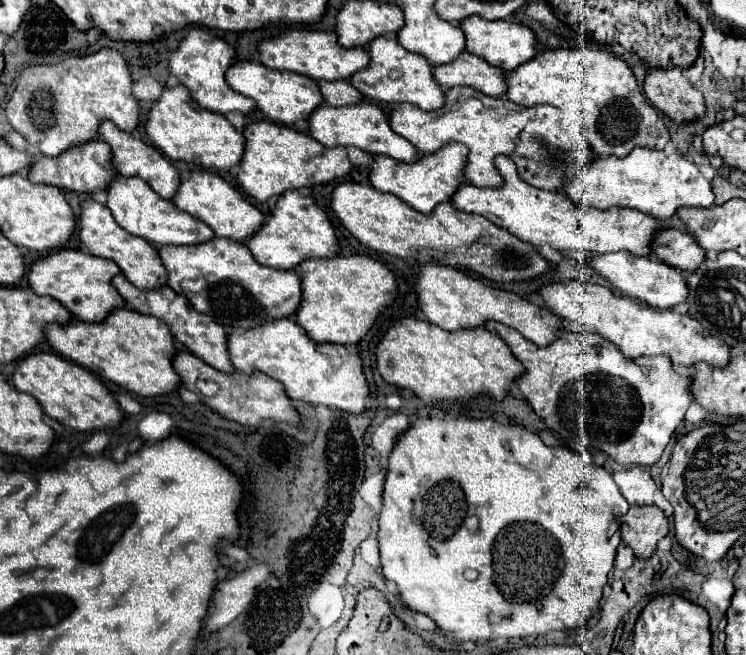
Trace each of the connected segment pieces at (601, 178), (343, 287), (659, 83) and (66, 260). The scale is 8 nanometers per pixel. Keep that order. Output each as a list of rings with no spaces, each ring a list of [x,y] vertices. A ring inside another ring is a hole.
[[[646,147],[632,149],[626,157],[600,157],[590,167],[582,169],[574,183],[564,187],[564,193],[580,205],[590,205],[596,209],[608,207],[630,207],[646,215],[666,221],[680,207],[710,207],[714,203],[714,193],[710,181],[702,177],[698,167],[686,161],[680,153],[664,153]]]
[[[368,255],[308,259],[298,271],[302,275],[302,303],[294,317],[316,343],[360,343],[376,323],[378,315],[398,297],[394,273]]]
[[[678,67],[650,69],[644,77],[644,93],[674,123],[698,119],[706,111],[702,93],[682,77],[682,69]]]
[[[60,249],[46,255],[40,261],[34,261],[28,273],[28,281],[34,293],[50,295],[60,301],[66,309],[70,309],[82,321],[102,321],[110,309],[126,307],[126,301],[114,289],[112,279],[120,273],[120,267],[114,261],[98,259],[84,251]]]

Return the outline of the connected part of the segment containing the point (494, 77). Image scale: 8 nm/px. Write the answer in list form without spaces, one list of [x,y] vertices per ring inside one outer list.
[[[464,51],[458,59],[434,67],[434,79],[446,91],[456,85],[468,85],[486,95],[498,97],[506,91],[506,75],[502,69],[492,67],[478,55]]]

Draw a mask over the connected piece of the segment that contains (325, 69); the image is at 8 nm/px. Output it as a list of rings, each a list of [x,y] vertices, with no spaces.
[[[294,29],[286,31],[280,37],[260,43],[260,61],[278,71],[292,71],[298,75],[306,75],[314,81],[338,81],[350,79],[356,71],[368,67],[370,55],[366,49],[342,49],[338,41],[334,41],[334,33],[324,31],[308,31],[308,29]]]

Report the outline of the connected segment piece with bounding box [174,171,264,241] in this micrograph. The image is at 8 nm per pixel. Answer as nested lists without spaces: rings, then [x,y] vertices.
[[[194,171],[190,179],[182,179],[174,203],[196,219],[206,221],[206,225],[214,229],[216,237],[232,241],[246,241],[264,225],[264,215],[252,203],[248,203],[238,189],[234,189],[228,181],[210,171]]]

